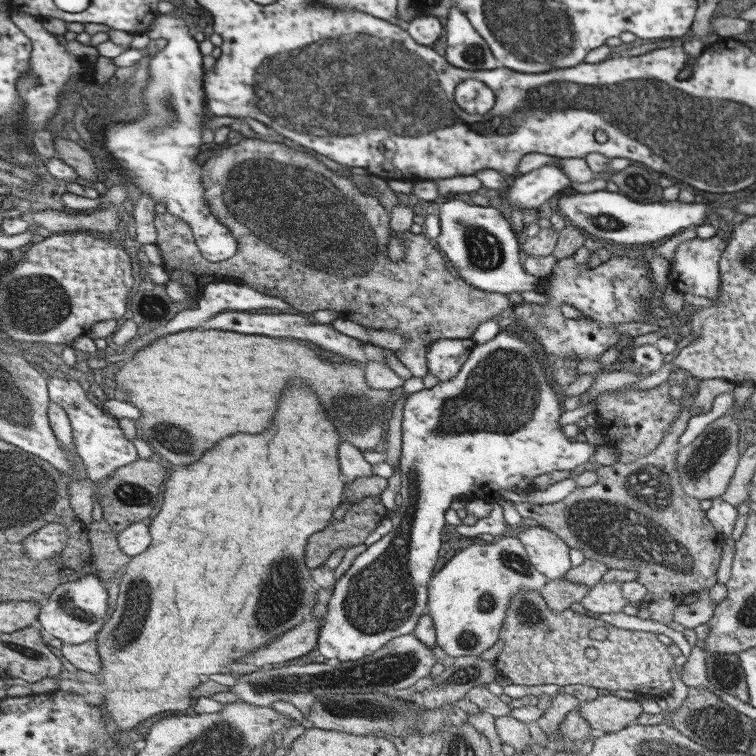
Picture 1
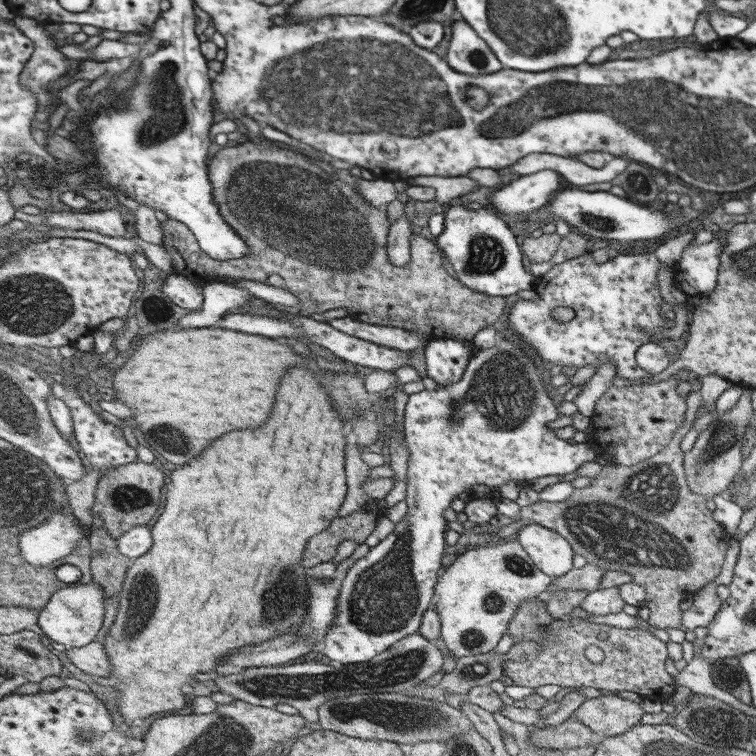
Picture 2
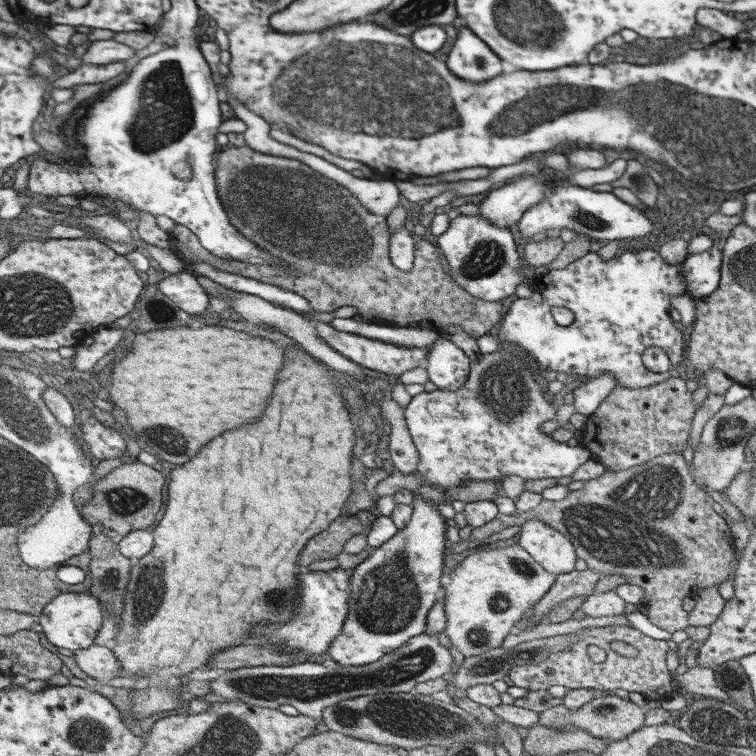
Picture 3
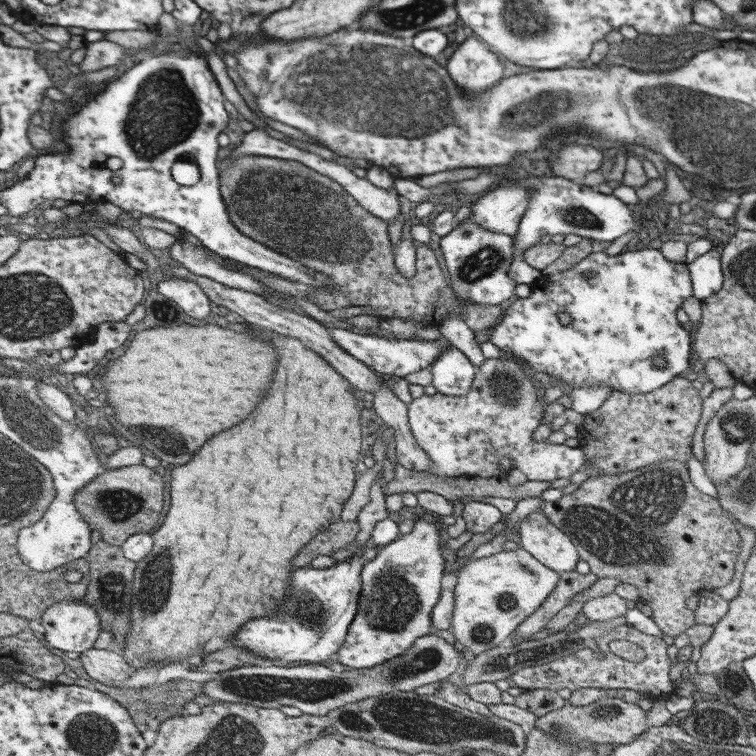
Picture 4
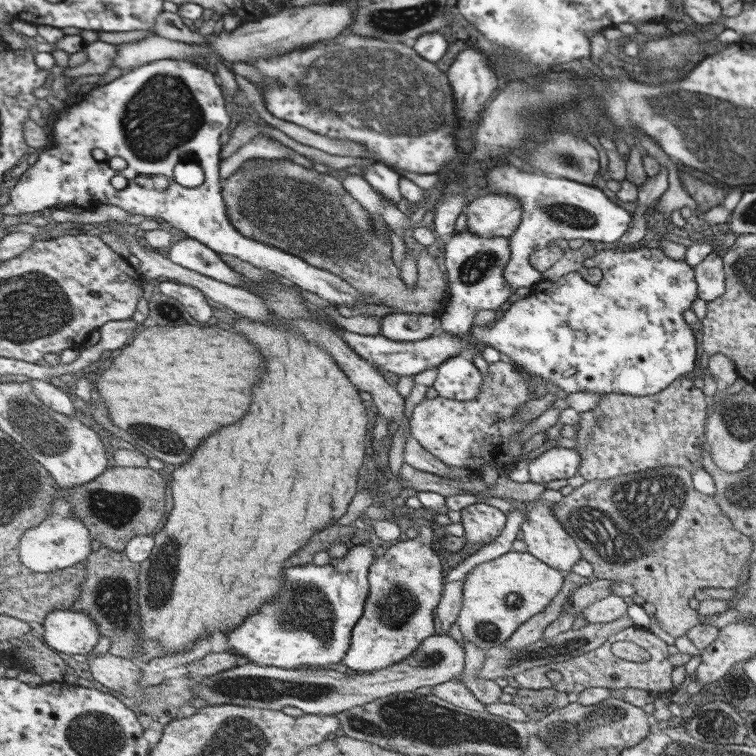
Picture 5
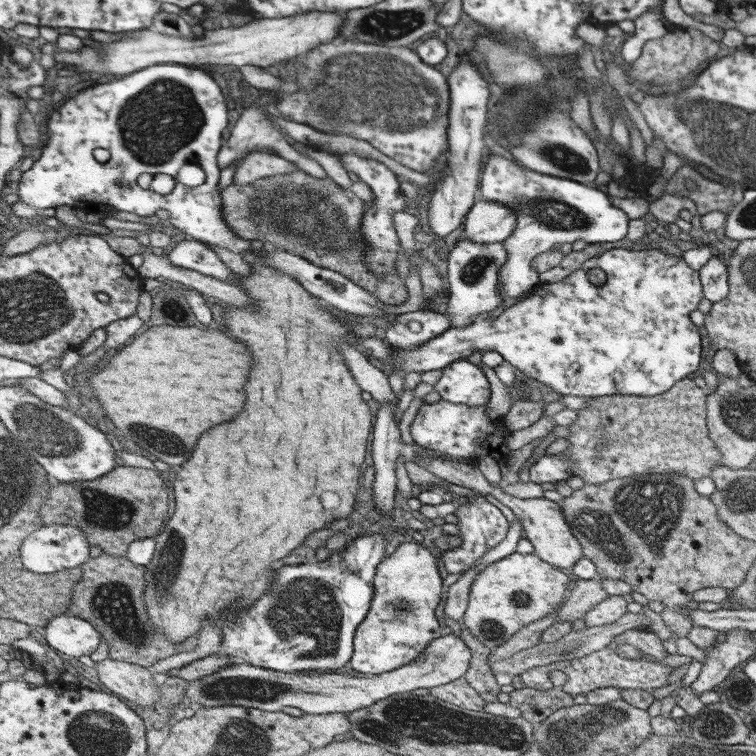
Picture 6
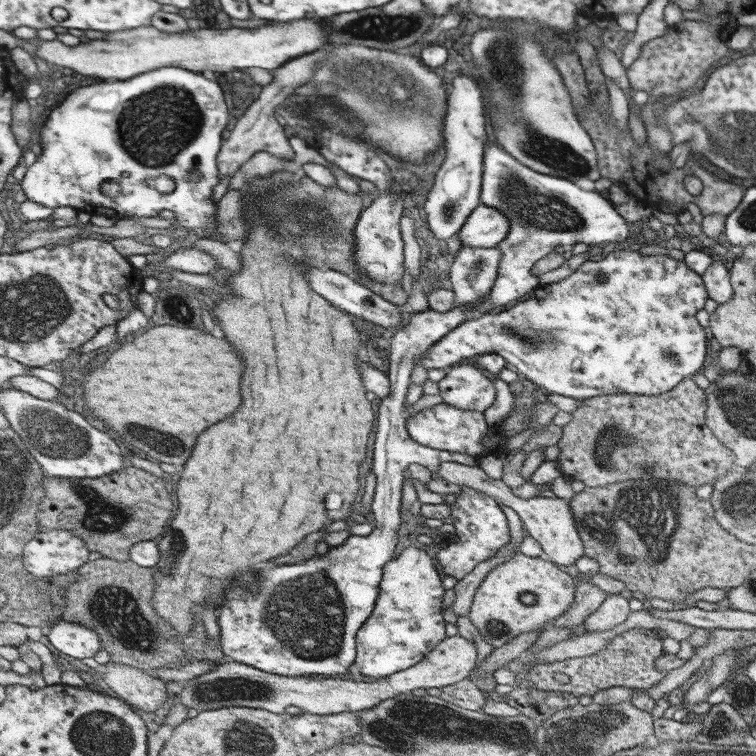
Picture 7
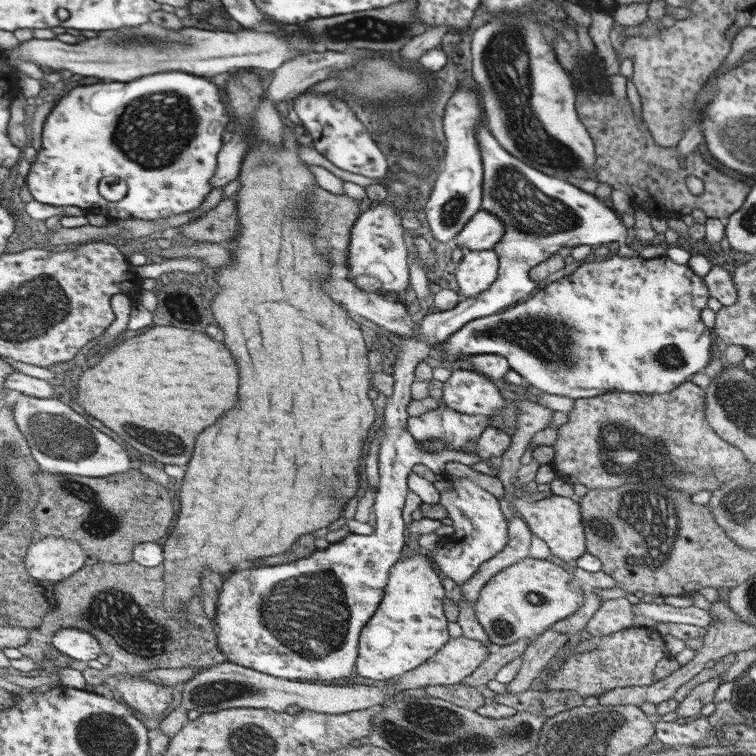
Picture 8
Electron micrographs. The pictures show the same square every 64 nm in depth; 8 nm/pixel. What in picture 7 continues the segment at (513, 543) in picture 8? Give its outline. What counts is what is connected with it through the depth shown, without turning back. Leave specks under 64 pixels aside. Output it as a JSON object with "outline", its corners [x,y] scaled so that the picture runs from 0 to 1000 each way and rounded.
{"outline":[[[659,665],[669,685],[675,689],[675,705],[679,706],[679,718],[684,720],[683,728],[675,735],[653,735],[653,738],[646,738],[643,742],[632,747],[630,753],[624,754],[620,759],[616,759],[615,765],[611,765],[603,775],[601,775],[601,798],[598,799],[598,810],[603,816],[618,815],[622,808],[622,803],[626,799],[627,786],[636,775],[638,767],[661,746],[673,743],[673,738],[679,738],[681,733],[688,733],[687,724],[693,716],[693,696],[688,688],[685,680],[680,677],[680,673],[675,669]]]}

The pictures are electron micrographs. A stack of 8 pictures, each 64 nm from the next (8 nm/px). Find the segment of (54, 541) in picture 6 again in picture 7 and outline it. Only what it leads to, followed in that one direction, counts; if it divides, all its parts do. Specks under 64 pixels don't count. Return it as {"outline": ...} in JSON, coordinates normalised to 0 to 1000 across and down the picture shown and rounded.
{"outline":[[[74,700],[48,708],[42,720],[34,722],[34,750],[50,763],[71,763],[108,751],[119,742],[116,718],[93,700]]]}

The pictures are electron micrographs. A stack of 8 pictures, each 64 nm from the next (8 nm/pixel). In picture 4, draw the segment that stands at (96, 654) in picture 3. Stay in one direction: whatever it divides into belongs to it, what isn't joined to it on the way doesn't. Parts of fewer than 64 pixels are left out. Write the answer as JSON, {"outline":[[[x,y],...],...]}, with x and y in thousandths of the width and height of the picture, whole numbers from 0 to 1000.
{"outline":[[[123,857],[102,869],[124,898],[144,909],[160,909],[180,888],[164,865],[151,860]]]}

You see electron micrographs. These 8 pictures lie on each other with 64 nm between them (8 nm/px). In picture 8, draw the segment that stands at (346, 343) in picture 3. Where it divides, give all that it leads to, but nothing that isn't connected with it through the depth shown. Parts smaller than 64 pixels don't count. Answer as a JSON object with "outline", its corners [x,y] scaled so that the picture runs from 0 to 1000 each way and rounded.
{"outline":[[[811,333],[807,340],[798,345],[786,345],[780,348],[770,348],[757,362],[737,370],[735,373],[717,377],[714,382],[701,393],[696,399],[685,401],[685,403],[648,418],[627,422],[619,429],[606,435],[599,444],[593,446],[586,454],[586,466],[574,462],[571,468],[582,476],[598,476],[608,471],[622,471],[622,468],[660,468],[671,474],[675,484],[689,499],[704,511],[714,513],[725,521],[734,521],[755,528],[772,528],[791,525],[807,519],[823,520],[849,520],[849,521],[876,521],[897,513],[910,497],[926,492],[939,474],[939,437],[934,434],[934,429],[929,426],[926,407],[934,407],[934,397],[937,397],[937,381],[931,376],[931,370],[918,362],[910,351],[894,349],[886,344],[886,340],[865,340],[854,343],[851,340],[836,339],[825,340]]]}

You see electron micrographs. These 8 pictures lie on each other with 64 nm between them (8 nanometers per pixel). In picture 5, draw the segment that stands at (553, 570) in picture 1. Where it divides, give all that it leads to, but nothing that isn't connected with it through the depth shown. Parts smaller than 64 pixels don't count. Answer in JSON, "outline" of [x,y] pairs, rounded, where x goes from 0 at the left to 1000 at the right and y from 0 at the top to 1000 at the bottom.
{"outline":[[[677,659],[669,660],[677,665],[679,673],[688,668],[693,669],[696,685],[693,685],[688,701],[693,706],[690,717],[696,720],[696,729],[734,754],[741,757],[757,755],[757,751],[769,741],[769,728],[763,722],[762,714],[753,706],[753,702],[733,683],[730,665],[725,665],[717,660],[705,664],[684,664]]]}

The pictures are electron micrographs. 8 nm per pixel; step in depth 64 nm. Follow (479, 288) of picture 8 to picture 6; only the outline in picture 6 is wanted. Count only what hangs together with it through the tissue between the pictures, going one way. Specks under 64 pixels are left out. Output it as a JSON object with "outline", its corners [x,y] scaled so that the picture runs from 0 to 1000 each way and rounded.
{"outline":[[[612,313],[595,329],[591,347],[586,349],[595,376],[591,382],[595,398],[587,413],[595,421],[595,435],[616,434],[638,414],[656,414],[661,410],[661,402],[668,394],[659,388],[657,378],[663,378],[661,357],[672,339],[664,320],[632,321]]]}

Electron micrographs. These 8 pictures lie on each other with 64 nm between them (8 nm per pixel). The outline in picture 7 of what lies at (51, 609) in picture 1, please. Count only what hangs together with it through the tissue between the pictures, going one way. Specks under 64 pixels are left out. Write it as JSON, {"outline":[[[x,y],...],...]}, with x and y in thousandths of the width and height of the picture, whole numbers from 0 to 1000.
{"outline":[[[81,820],[62,833],[61,848],[79,858],[85,868],[102,872],[124,870],[138,857],[134,840],[127,833],[90,820]]]}

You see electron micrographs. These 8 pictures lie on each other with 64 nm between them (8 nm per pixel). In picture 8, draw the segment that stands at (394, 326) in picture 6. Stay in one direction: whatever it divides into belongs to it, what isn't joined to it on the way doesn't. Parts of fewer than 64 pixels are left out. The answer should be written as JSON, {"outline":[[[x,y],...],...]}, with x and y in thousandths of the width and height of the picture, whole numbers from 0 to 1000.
{"outline":[[[635,167],[635,175],[630,177],[634,193],[635,193],[635,206],[638,208],[638,214],[640,214],[640,254],[638,254],[638,276],[653,283],[656,287],[664,290],[667,295],[667,312],[661,315],[661,320],[656,323],[652,328],[659,335],[659,341],[661,341],[661,365],[657,370],[652,373],[651,381],[642,384],[634,392],[627,392],[627,394],[619,394],[611,399],[607,399],[601,407],[590,411],[581,413],[566,413],[565,417],[552,427],[553,429],[553,443],[548,446],[534,446],[525,444],[520,446],[524,456],[526,458],[526,467],[524,468],[524,475],[521,476],[521,519],[516,522],[516,526],[509,526],[504,529],[504,557],[503,562],[508,563],[508,575],[503,581],[503,599],[500,599],[500,627],[503,627],[503,638],[500,639],[500,646],[496,651],[496,663],[492,669],[497,680],[497,698],[492,705],[495,712],[489,712],[489,708],[484,708],[484,714],[471,714],[471,712],[481,712],[481,709],[462,709],[466,714],[466,720],[455,720],[456,713],[452,713],[444,718],[439,718],[431,728],[418,728],[411,735],[405,739],[394,741],[389,745],[380,745],[378,749],[354,749],[354,751],[341,751],[341,754],[320,754],[320,759],[310,759],[310,765],[302,765],[296,770],[296,778],[294,778],[294,786],[291,786],[291,799],[287,807],[287,823],[290,836],[290,854],[302,866],[304,874],[315,877],[320,881],[339,885],[344,889],[366,894],[370,897],[396,899],[396,901],[410,901],[415,899],[429,899],[429,903],[442,903],[442,899],[450,899],[450,897],[460,897],[466,884],[468,884],[468,876],[471,876],[471,868],[474,868],[474,841],[480,833],[480,829],[489,821],[489,817],[495,813],[500,804],[500,799],[505,795],[508,780],[513,769],[513,757],[516,751],[524,745],[529,743],[529,735],[532,735],[532,722],[534,722],[534,688],[532,688],[532,672],[534,672],[538,651],[541,646],[538,643],[538,632],[542,626],[546,624],[545,618],[554,615],[563,616],[566,622],[574,627],[586,627],[591,611],[608,611],[608,614],[624,616],[638,611],[640,608],[638,597],[630,599],[614,599],[614,597],[602,597],[595,594],[595,597],[563,597],[561,591],[553,589],[552,581],[541,573],[537,567],[537,558],[540,557],[540,546],[537,546],[537,540],[540,540],[541,532],[545,529],[542,524],[542,511],[550,503],[549,488],[552,483],[563,474],[566,468],[571,468],[577,452],[587,452],[593,450],[593,446],[599,444],[601,440],[606,439],[611,431],[619,429],[619,426],[626,425],[631,421],[638,421],[642,418],[648,418],[661,413],[664,407],[669,407],[672,402],[683,402],[685,397],[690,397],[693,392],[698,392],[709,376],[701,376],[701,365],[696,360],[701,360],[701,354],[706,354],[714,347],[728,341],[733,335],[737,335],[741,328],[750,325],[757,329],[761,325],[775,323],[786,328],[786,323],[799,323],[799,320],[825,320],[828,312],[831,312],[831,302],[828,298],[823,296],[823,291],[815,286],[815,280],[810,275],[804,275],[802,270],[796,270],[786,257],[778,257],[762,246],[757,246],[753,238],[739,237],[737,233],[722,230],[720,226],[712,225],[709,221],[704,221],[700,216],[690,214],[687,209],[680,209],[675,206],[673,201],[669,201],[668,196],[664,196],[653,183],[651,177],[646,175],[643,167]]]}

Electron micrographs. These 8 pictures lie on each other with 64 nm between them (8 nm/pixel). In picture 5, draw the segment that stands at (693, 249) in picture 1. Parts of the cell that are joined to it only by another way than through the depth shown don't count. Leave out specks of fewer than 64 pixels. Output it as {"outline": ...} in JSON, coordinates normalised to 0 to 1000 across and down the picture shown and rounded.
{"outline":[[[950,327],[918,352],[918,362],[923,370],[923,394],[937,399],[960,386],[963,365],[959,362],[958,341],[950,339]]]}

